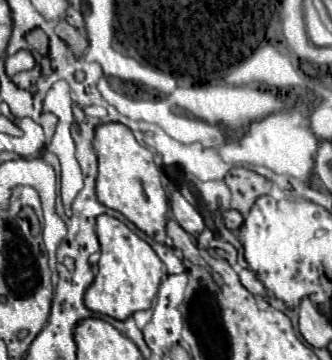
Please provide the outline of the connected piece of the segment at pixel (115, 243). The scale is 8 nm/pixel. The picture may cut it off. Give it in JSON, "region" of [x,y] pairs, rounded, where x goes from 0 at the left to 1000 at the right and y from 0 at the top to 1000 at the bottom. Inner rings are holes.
{"region":[[[307,594],[289,611],[289,650],[307,689],[295,728],[295,761],[253,822],[259,856],[289,872],[313,872],[349,889],[380,889],[416,861],[458,856],[458,839],[476,817],[476,794],[494,772],[494,733],[464,706],[464,694],[416,661],[373,617],[355,606]]]}

